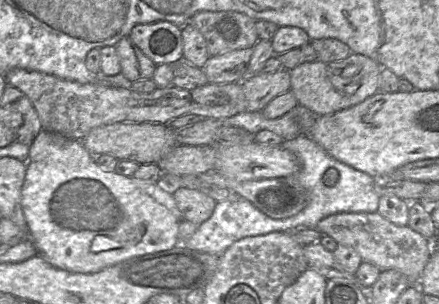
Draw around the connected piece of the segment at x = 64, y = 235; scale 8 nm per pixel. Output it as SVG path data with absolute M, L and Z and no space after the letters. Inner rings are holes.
M41 131L29 145L26 176L21 192L21 207L27 235L44 260L55 268L72 273L97 273L125 260L172 249L179 243L178 230L183 221L173 192L101 169L81 141Z

